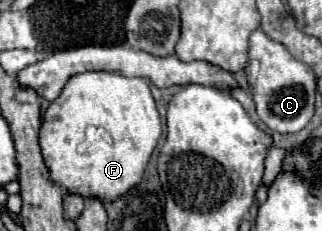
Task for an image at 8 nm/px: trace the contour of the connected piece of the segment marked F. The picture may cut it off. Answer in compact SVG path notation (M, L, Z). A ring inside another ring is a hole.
M86 71L70 77L60 97L50 103L40 129L40 147L50 169L50 179L56 185L66 187L68 193L78 193L84 197L118 199L142 179L142 173L160 135L160 115L150 95L150 83L144 77L124 77L120 73L108 71Z

